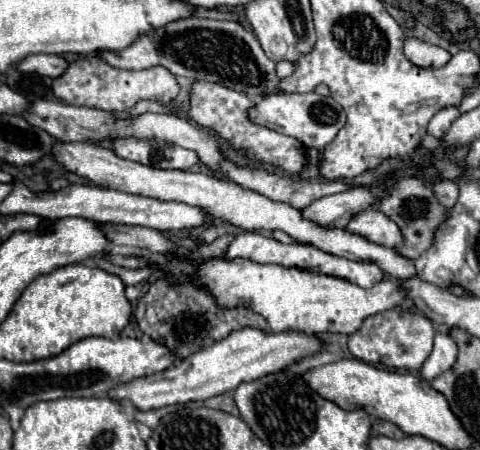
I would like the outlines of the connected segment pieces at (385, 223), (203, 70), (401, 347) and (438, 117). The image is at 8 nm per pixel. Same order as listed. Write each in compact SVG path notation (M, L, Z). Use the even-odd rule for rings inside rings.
M365 208L359 214L355 214L351 222L345 226L345 230L387 248L395 248L403 242L397 224L377 208Z
M183 18L155 32L139 36L131 46L119 52L99 52L99 56L121 70L143 70L153 66L163 66L175 76L185 76L191 80L215 82L225 88L237 90L251 100L261 100L267 94L279 92L279 78L275 76L275 62L269 60L259 46L255 34L247 32L239 22L227 20L209 20L209 18Z
M397 306L385 312L377 320L377 324L375 324L375 318L367 318L363 328L349 336L349 352L363 362L371 362L371 364L379 362L379 364L385 364L389 368L399 368L399 370L419 370L433 348L435 330L433 330L431 320Z
M449 106L449 108L439 110L439 112L431 118L431 122L429 122L429 126L427 126L427 134L429 134L429 136L435 136L435 138L441 138L441 136L447 132L447 128L453 124L455 118L459 118L459 110L457 110L455 106Z

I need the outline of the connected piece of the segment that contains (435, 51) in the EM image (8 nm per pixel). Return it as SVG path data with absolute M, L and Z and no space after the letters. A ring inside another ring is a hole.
M407 38L403 52L415 66L421 66L421 68L441 68L451 58L447 50L433 46L429 42L423 42L419 38Z

